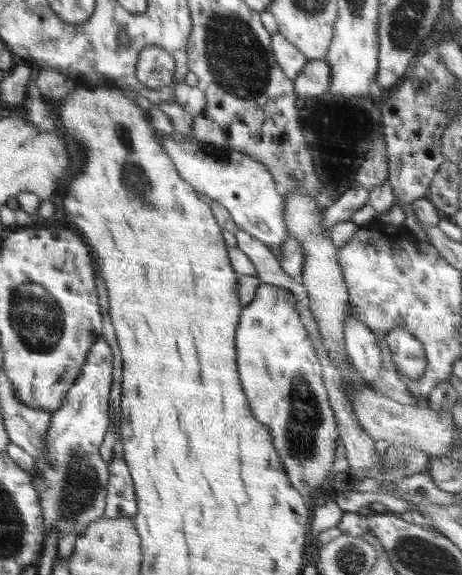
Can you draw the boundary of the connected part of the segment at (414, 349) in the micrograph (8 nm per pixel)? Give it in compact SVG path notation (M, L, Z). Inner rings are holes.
M395 326L389 330L385 340L391 350L391 359L395 363L396 369L409 379L417 381L427 369L423 344L401 326Z

